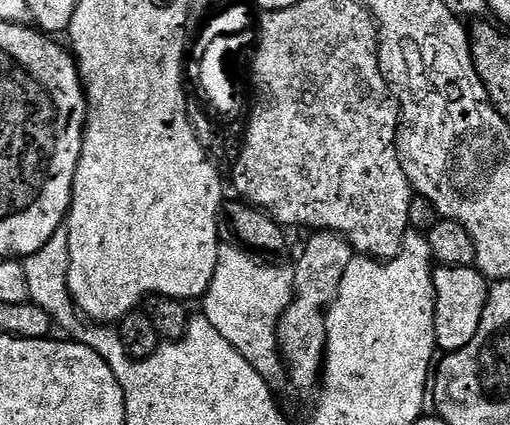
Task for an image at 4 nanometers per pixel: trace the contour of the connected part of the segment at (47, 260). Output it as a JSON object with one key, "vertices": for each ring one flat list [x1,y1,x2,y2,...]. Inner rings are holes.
{"vertices":[[60,230,36,250,36,254,25,257,22,260,24,275,28,277,28,294,30,303,40,306,49,314,51,321,58,324,66,332,71,332,73,339,79,344,86,344,94,352,102,352,106,348,122,348,122,334,117,327,107,326,102,322,91,322,85,319,79,312,74,298,70,293,68,284,68,266,70,265,69,254,69,231]]}

